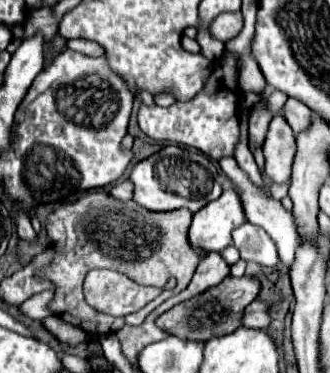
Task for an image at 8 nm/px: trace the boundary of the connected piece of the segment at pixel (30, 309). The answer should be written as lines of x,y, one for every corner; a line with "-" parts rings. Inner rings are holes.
45,290
45,292
35,294
35,296
31,296
29,300
25,300
19,308
21,308
21,312
23,312
25,316
29,316
29,318
33,318
33,320
43,320
43,318
53,316
53,310
49,308
51,300
53,300
53,292

